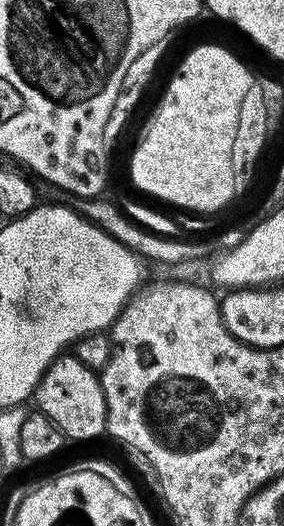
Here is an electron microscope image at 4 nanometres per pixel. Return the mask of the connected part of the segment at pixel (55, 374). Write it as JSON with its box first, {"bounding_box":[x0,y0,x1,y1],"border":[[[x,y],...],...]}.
{"bounding_box":[34,353,108,441],"border":[[[72,353],[61,354],[59,359],[48,366],[42,381],[38,381],[36,386],[34,407],[46,417],[50,417],[50,421],[58,425],[58,429],[68,441],[96,439],[100,434],[105,434],[108,425],[106,397],[102,393],[99,374],[82,365],[82,361],[78,361]]]}

